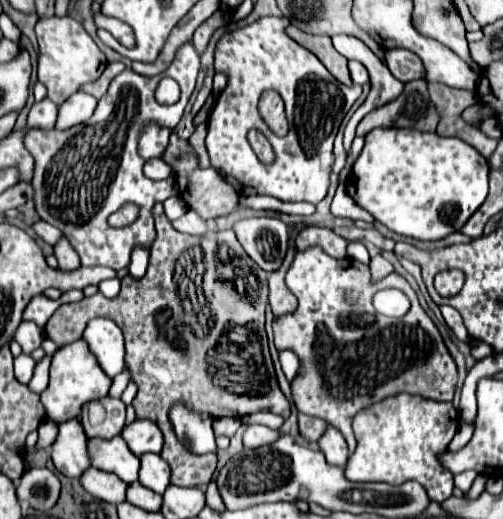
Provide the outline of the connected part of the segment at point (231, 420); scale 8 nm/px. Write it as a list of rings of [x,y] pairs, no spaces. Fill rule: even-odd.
[[[218,417],[218,419],[214,419],[214,423],[212,423],[214,435],[228,435],[228,437],[232,437],[240,425],[242,425],[242,423],[240,423],[240,419],[236,419],[236,417]]]

